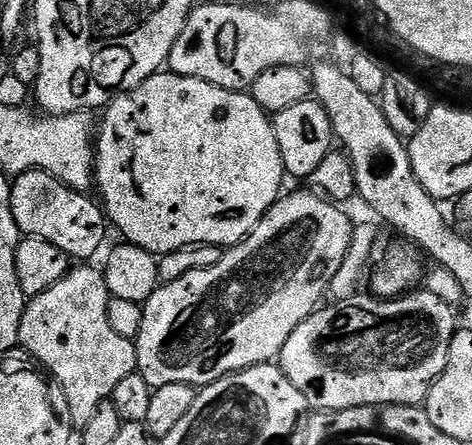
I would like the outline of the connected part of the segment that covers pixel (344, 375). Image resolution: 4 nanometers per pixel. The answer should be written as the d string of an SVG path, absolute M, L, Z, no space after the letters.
M415 289L396 299L369 298L355 297L330 305L334 307L323 306L309 315L288 341L284 341L281 369L288 381L304 393L307 408L315 412L338 412L354 408L378 409L388 403L422 405L436 377L444 373L448 345L456 330L455 308L425 289Z

